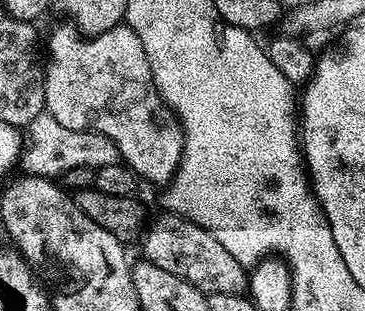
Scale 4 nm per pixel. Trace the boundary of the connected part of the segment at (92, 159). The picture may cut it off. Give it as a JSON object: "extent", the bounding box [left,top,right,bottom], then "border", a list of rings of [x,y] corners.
{"extent":[19,110,122,179],"border":[[[46,110],[29,125],[27,134],[30,142],[19,163],[21,172],[26,176],[56,179],[76,166],[98,169],[122,161],[120,148],[111,137],[100,132],[71,130]]]}

